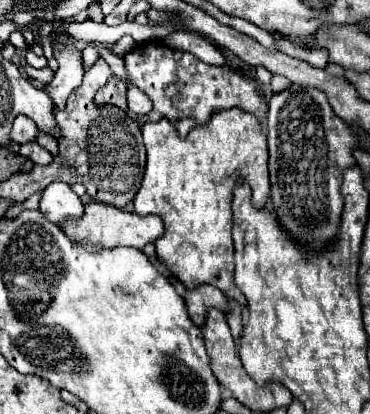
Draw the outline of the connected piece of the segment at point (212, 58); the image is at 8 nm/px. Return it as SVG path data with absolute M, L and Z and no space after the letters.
M178 30L172 36L168 36L164 42L174 50L182 50L182 52L190 52L198 56L206 64L226 66L226 56L202 34L196 34L190 30Z

